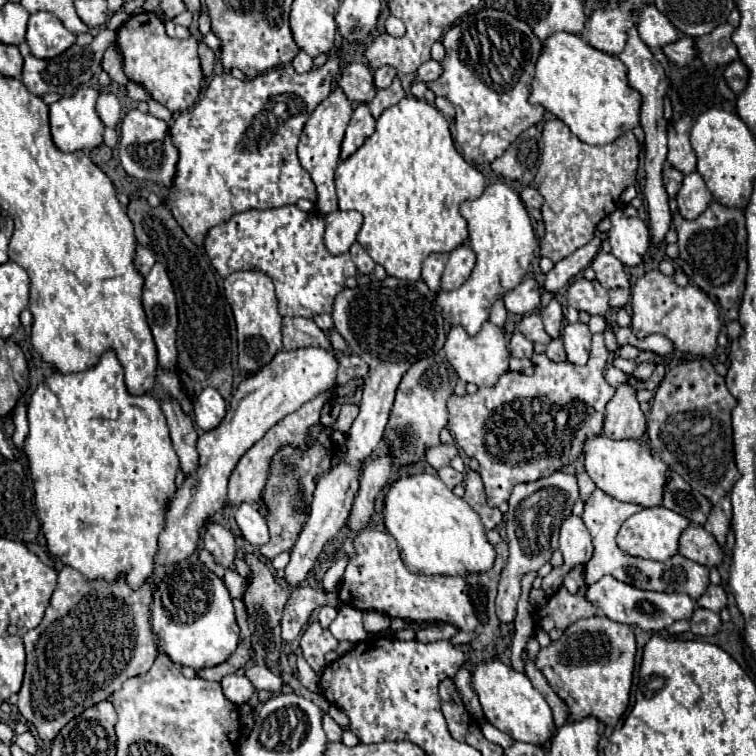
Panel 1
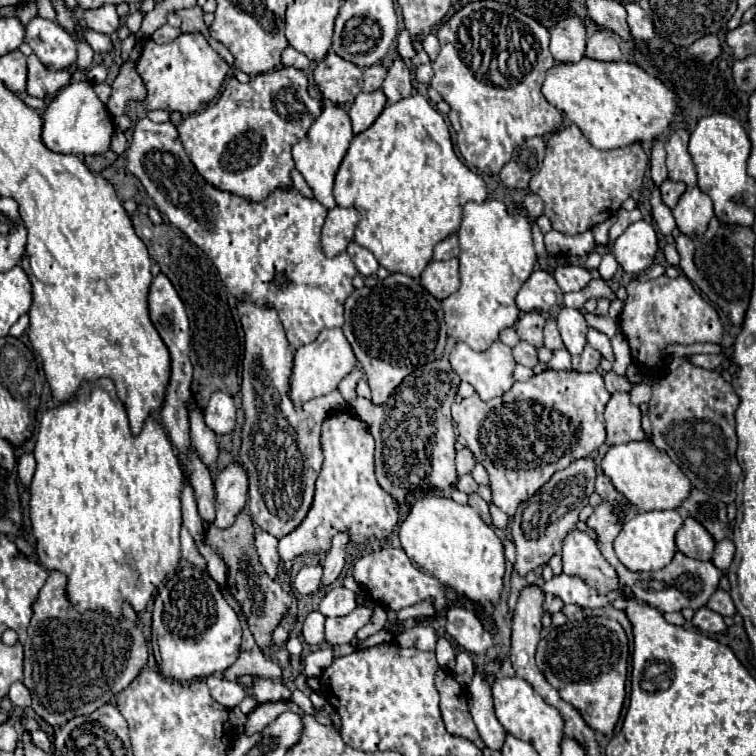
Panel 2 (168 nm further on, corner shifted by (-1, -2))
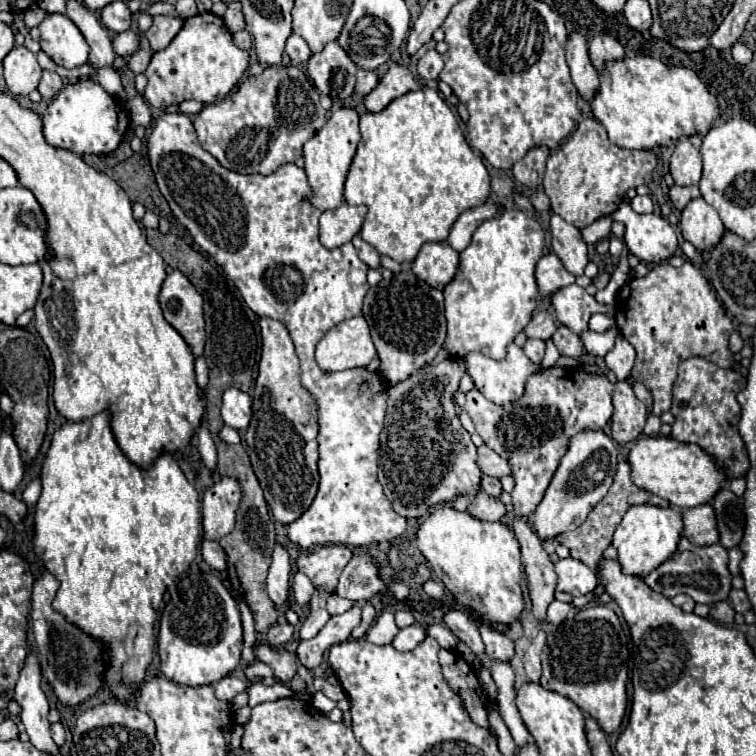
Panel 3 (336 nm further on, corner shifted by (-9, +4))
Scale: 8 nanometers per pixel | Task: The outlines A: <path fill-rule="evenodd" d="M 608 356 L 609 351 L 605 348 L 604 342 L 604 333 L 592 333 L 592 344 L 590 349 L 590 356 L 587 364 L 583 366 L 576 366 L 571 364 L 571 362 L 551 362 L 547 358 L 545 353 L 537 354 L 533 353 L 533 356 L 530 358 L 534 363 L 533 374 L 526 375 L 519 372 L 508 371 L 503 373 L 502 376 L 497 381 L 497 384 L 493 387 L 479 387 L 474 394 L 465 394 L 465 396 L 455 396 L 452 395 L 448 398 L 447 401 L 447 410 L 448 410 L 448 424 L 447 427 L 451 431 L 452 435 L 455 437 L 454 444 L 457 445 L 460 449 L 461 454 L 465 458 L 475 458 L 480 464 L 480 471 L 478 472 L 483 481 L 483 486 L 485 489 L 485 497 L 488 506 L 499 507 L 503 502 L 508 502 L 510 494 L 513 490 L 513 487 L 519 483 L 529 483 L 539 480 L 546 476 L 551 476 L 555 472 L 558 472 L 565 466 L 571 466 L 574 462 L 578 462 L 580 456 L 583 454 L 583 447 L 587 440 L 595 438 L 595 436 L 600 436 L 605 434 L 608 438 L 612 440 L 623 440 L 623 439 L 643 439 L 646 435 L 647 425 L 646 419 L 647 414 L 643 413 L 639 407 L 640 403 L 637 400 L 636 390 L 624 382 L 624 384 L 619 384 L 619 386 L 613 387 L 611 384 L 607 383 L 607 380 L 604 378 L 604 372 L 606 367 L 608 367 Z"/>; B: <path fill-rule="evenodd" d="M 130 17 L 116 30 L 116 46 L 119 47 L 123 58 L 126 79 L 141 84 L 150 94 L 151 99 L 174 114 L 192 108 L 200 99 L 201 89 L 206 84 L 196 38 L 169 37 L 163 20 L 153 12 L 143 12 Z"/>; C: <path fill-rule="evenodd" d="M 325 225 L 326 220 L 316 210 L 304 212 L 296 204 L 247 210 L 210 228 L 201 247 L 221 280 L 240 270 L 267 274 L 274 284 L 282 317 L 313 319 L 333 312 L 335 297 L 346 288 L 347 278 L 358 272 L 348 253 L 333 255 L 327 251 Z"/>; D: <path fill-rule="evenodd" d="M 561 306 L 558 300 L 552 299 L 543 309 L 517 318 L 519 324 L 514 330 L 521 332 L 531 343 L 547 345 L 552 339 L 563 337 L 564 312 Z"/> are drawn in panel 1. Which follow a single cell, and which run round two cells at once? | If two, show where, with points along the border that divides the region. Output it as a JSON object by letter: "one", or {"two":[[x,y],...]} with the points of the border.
{"A":{"two":[[615,387],[614,393],[605,404],[602,433]]},"B":"one","C":"one","D":{"two":[[538,311],[543,329],[551,339]]}}

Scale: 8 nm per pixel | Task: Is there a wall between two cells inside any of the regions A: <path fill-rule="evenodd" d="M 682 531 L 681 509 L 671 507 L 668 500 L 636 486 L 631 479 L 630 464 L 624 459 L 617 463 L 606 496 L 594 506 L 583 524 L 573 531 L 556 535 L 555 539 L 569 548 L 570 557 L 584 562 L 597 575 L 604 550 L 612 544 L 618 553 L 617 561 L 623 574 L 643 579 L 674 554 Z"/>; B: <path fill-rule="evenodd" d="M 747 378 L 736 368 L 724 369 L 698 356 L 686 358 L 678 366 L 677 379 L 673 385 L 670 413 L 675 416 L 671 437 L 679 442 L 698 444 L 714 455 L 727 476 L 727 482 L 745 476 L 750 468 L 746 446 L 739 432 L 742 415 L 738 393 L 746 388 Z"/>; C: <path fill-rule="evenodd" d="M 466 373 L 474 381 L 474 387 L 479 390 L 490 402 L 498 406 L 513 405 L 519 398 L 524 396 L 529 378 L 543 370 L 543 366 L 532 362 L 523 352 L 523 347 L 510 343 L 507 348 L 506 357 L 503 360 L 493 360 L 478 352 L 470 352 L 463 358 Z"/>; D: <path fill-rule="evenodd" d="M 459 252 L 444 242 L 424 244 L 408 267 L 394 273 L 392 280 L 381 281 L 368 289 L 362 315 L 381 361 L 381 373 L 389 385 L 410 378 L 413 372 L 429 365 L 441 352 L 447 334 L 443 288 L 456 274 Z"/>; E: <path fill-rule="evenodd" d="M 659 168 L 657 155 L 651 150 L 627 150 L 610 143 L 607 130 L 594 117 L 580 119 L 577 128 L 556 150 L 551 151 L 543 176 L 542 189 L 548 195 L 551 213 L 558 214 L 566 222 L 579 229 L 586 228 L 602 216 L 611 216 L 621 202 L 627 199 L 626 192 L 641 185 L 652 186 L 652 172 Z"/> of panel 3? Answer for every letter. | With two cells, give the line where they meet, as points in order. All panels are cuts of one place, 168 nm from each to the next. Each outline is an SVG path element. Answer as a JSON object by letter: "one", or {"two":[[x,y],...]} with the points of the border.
{"A":{"two":[[670,507],[646,503],[632,505],[622,515],[613,530],[610,538],[611,543]]},"B":"one","C":"one","D":{"two":[[409,267],[417,277],[442,291]]},"E":"one"}

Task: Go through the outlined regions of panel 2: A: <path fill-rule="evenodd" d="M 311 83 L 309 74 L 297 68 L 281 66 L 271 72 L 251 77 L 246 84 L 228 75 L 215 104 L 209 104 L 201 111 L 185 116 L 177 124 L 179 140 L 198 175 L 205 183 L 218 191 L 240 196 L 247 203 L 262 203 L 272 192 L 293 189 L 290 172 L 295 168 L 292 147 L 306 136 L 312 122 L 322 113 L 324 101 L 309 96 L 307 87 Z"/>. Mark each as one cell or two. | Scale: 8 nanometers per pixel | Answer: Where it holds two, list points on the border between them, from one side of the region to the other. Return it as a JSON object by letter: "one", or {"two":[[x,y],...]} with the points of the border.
{"A":"one"}

